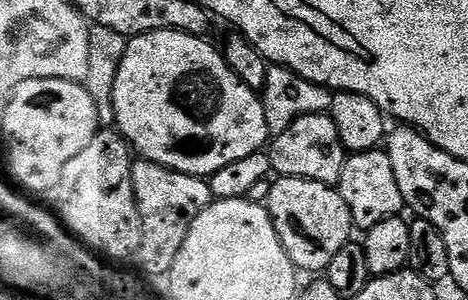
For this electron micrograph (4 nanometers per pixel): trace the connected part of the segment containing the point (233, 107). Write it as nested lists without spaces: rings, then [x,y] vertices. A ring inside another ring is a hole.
[[[160,30],[159,32],[149,32],[143,36],[135,36],[127,43],[124,62],[120,62],[120,74],[116,74],[116,86],[114,87],[114,124],[117,131],[122,133],[122,137],[126,139],[126,143],[130,145],[131,149],[143,160],[151,160],[160,166],[176,170],[180,174],[203,178],[216,174],[216,170],[238,161],[239,158],[248,158],[248,154],[256,154],[263,151],[271,139],[271,134],[268,130],[268,118],[264,114],[261,95],[250,89],[230,69],[225,56],[222,55],[217,47],[213,48],[209,44],[210,42],[209,39],[201,36],[184,34],[176,30]]]

